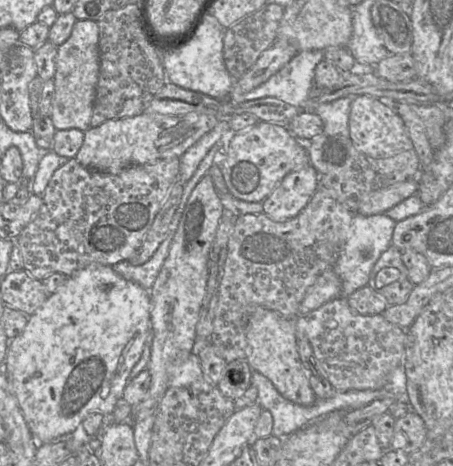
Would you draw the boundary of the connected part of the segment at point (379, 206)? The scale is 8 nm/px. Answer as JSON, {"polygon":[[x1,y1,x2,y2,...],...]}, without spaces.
{"polygon":[[418,177,372,191,364,196,355,214,383,214,406,198,416,195,417,191]]}

